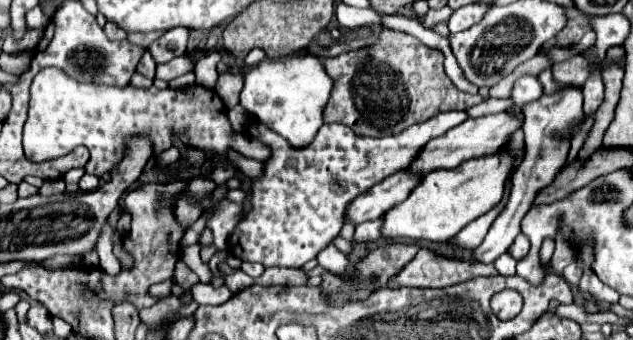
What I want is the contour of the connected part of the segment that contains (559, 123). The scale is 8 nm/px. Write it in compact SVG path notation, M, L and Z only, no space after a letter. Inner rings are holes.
M563 87L555 95L541 95L541 99L525 105L523 113L527 119L523 125L527 153L511 179L511 193L503 211L491 225L491 231L487 233L485 241L473 251L473 259L479 259L479 263L493 263L501 253L505 253L513 245L515 237L521 233L521 219L533 207L537 193L549 187L559 169L565 165L569 153L569 125L583 117L583 91L581 87ZM555 135L563 135L565 139L559 141L555 139Z

